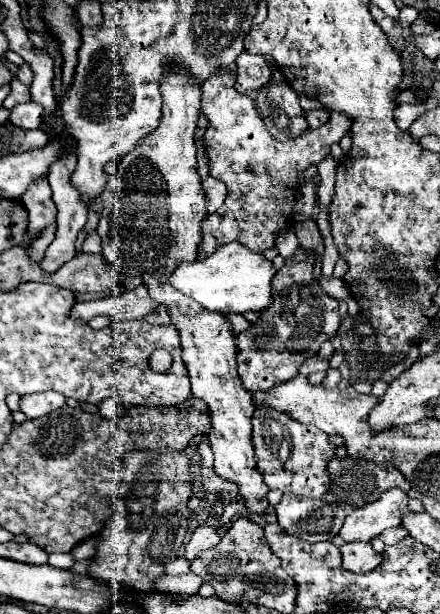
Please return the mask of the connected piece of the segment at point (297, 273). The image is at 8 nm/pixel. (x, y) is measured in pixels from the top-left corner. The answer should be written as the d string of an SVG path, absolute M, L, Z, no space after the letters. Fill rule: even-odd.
M299 247L273 279L273 305L261 311L261 321L251 325L251 329L237 335L237 369L247 391L269 389L275 383L289 381L297 375L301 363L305 363L313 353L297 351L315 347L319 349L323 341L333 337L341 325L337 313L337 299L329 297L319 283L313 279L315 251ZM295 347L295 349L293 349Z

